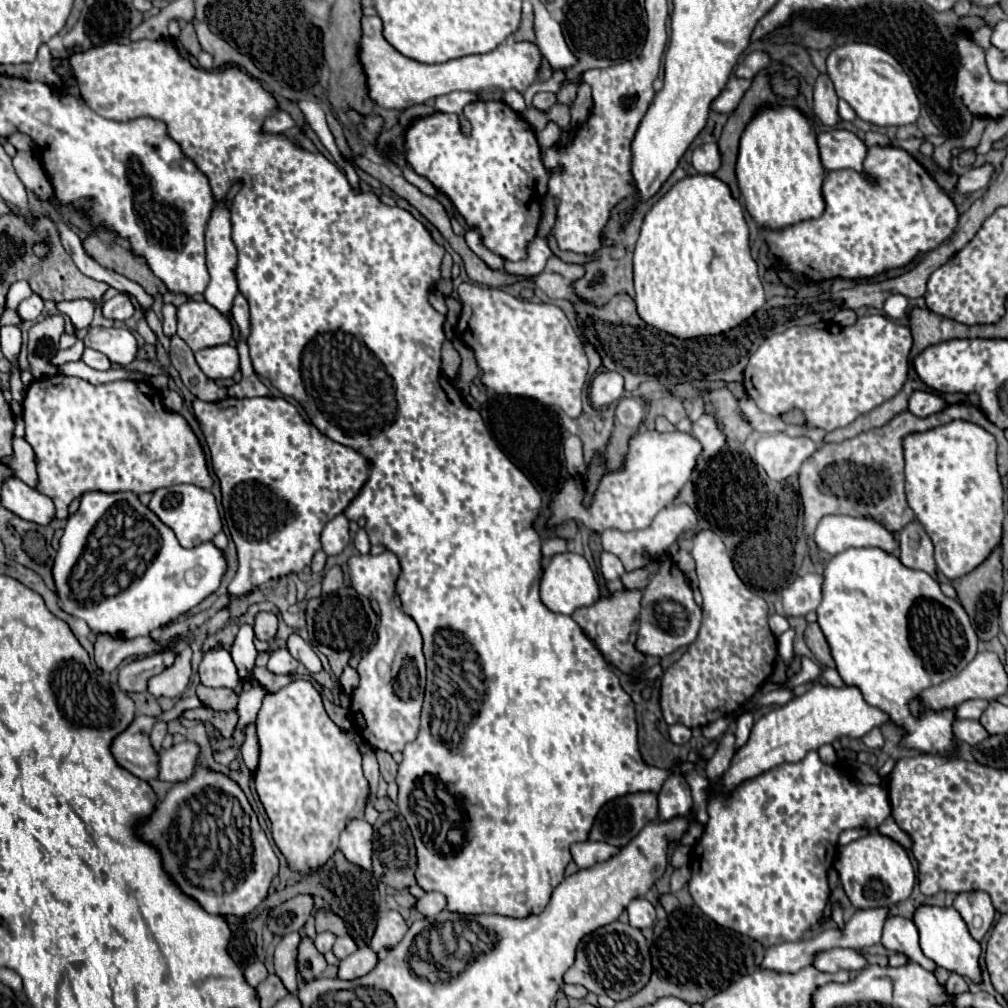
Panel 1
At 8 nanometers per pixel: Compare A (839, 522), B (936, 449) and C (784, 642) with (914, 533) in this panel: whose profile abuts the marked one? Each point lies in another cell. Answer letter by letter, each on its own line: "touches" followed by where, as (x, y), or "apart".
A: touches (897, 540)
B: touches (929, 539)
C: apart

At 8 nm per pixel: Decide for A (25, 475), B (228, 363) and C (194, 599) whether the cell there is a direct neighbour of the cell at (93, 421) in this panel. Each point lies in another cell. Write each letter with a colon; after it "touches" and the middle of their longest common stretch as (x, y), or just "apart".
A: touches (33, 459)
B: apart
C: touches (109, 493)

